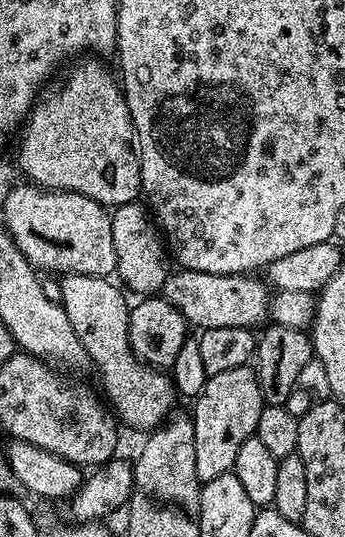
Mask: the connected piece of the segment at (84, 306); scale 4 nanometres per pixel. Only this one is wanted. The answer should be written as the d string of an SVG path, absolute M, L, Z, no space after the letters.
M66 273L60 278L62 287L61 306L67 311L67 319L71 319L71 327L75 327L75 335L79 335L79 343L83 343L86 358L97 368L101 381L105 384L104 396L109 396L111 409L122 422L126 421L133 429L156 429L167 417L174 412L173 397L175 390L168 372L154 369L140 361L129 345L129 311L130 306L125 305L126 294L110 278Z

